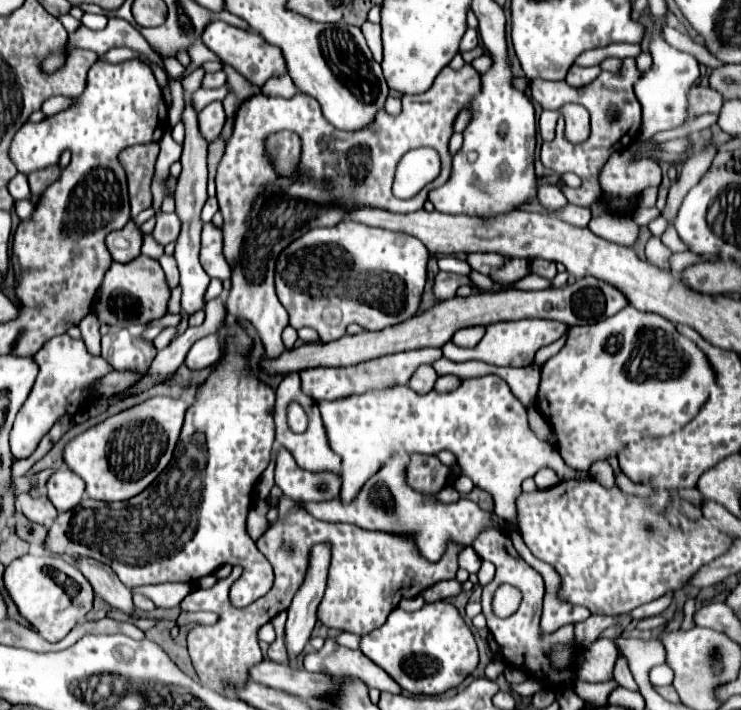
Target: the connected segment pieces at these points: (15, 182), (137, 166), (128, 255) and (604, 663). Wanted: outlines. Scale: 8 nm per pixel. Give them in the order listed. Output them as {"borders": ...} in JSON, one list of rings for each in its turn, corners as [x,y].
{"borders":[[[[17,173],[17,175],[11,179],[11,183],[7,183],[7,189],[9,189],[9,193],[11,193],[13,199],[29,199],[29,197],[31,197],[31,201],[37,203],[37,197],[33,197],[31,191],[29,191],[27,175],[23,175],[23,173]]],[[[157,143],[133,145],[119,153],[119,163],[127,173],[129,183],[129,201],[131,201],[131,217],[137,217],[143,209],[151,207],[151,177],[155,169],[155,161],[159,155]]],[[[131,219],[123,229],[107,235],[105,242],[113,261],[129,263],[141,254],[143,235]]],[[[597,639],[583,653],[585,653],[585,663],[579,669],[579,679],[605,681],[613,677],[613,665],[617,661],[617,647],[611,639]]]]}

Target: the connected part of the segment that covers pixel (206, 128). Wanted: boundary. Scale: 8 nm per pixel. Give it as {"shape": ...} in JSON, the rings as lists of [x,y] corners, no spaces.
{"shape":[[[221,101],[209,103],[201,113],[199,113],[199,131],[207,143],[215,141],[223,129],[225,123],[225,111]]]}

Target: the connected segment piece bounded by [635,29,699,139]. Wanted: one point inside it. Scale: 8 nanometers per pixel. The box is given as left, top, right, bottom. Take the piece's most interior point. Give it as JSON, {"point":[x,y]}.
{"point":[662,91]}

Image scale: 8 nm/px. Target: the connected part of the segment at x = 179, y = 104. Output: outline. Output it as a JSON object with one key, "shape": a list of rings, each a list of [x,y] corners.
{"shape":[[[165,71],[170,83],[172,94],[172,105],[168,110],[168,122],[171,127],[174,127],[180,120],[184,110],[183,88],[180,81],[173,79]]]}

